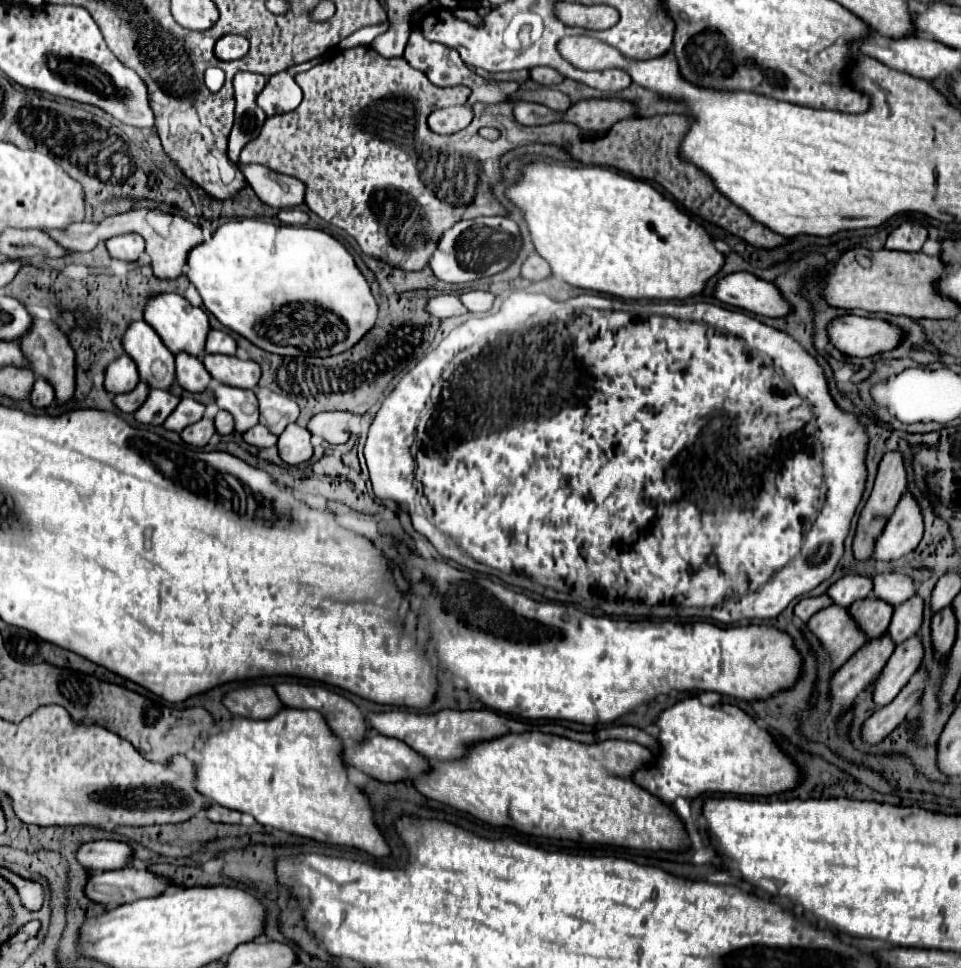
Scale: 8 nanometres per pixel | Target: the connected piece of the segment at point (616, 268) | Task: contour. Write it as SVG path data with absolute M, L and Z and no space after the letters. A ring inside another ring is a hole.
M525 165L523 177L507 187L507 197L525 213L535 251L549 261L555 277L573 287L621 299L687 299L699 295L707 281L715 277L725 263L725 255L715 249L713 237L671 199L661 195L649 183L607 167Z

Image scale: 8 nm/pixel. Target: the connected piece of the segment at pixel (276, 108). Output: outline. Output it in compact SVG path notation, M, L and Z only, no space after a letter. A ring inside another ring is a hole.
M327 52L317 59L301 63L301 65L295 65L295 67L291 67L287 71L271 75L269 81L267 81L267 85L265 85L265 89L257 97L257 105L267 115L279 115L279 113L293 111L301 103L301 97L303 97L301 87L295 83L295 75L324 62L329 56L330 53Z

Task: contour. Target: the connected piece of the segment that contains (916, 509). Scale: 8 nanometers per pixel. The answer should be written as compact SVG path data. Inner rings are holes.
M905 491L895 507L895 513L889 517L887 527L877 539L873 557L881 561L899 559L911 553L923 537L923 515L917 499Z

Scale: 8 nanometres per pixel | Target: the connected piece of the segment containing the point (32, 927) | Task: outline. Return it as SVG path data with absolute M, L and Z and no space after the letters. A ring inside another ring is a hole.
M31 921L31 923L27 923L13 939L17 941L17 943L23 943L23 939L31 939L31 937L35 937L37 933L39 933L39 929L41 929L41 923L39 921Z

